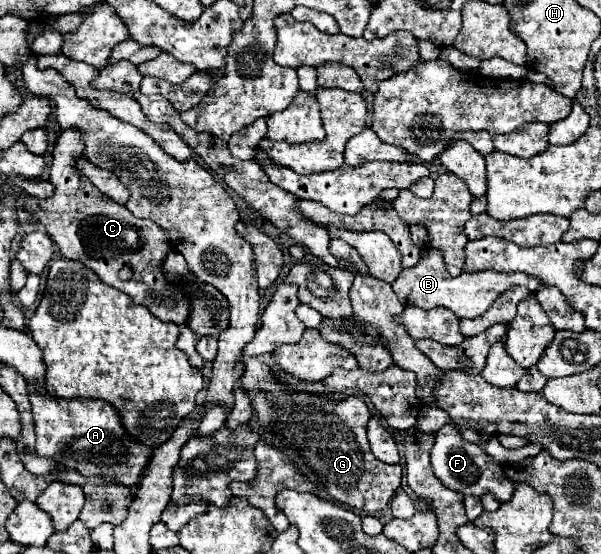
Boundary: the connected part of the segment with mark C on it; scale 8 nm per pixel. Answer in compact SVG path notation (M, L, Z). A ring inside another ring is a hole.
M77 128L59 130L49 172L49 180L55 184L55 194L47 200L36 201L36 198L29 197L23 206L35 210L37 220L59 246L63 258L85 264L105 284L129 294L135 304L143 304L159 320L183 324L189 316L189 300L181 292L171 290L161 272L161 262L171 250L169 236L165 236L165 232L161 232L161 228L157 228L157 224L151 220L135 218L125 206L101 196L89 184L89 180L77 172L77 160L85 158L83 152L85 148L81 144L81 132L77 132ZM125 266L129 266L133 272L129 280L119 278L119 272Z

